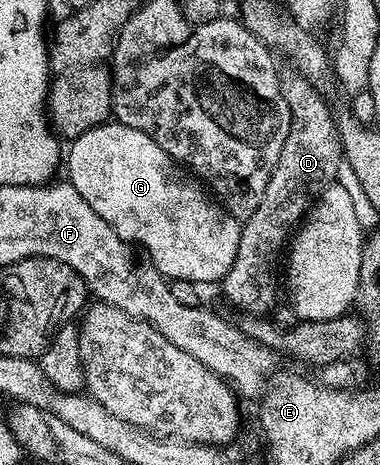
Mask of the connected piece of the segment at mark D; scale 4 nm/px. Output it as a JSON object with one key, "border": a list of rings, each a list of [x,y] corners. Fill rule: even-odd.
{"border":[[[298,74],[290,75],[284,75],[281,80],[283,97],[289,106],[291,115],[289,134],[285,138],[285,146],[281,146],[281,158],[277,162],[277,166],[273,166],[269,186],[265,186],[265,194],[261,194],[261,202],[257,202],[257,210],[253,210],[253,214],[248,220],[242,221],[237,258],[233,258],[233,266],[229,266],[229,270],[223,275],[221,281],[224,298],[233,307],[240,308],[238,311],[243,314],[267,314],[276,307],[275,295],[278,294],[279,288],[281,292],[281,253],[284,251],[293,229],[307,215],[311,205],[319,199],[320,194],[330,184],[336,183],[337,168],[345,160],[343,143],[339,141],[337,116],[334,111],[331,113],[330,106],[323,101],[324,93],[313,87],[307,77]]]}

